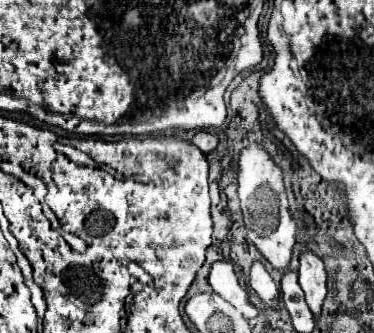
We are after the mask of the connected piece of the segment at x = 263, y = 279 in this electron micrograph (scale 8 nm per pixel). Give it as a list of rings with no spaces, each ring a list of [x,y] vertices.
[[[260,262],[252,264],[250,286],[266,306],[270,306],[272,310],[280,310],[280,304],[276,302],[280,296],[280,290],[278,290],[276,282],[272,280],[272,276],[268,274],[268,270],[264,268],[264,264],[260,264]]]

